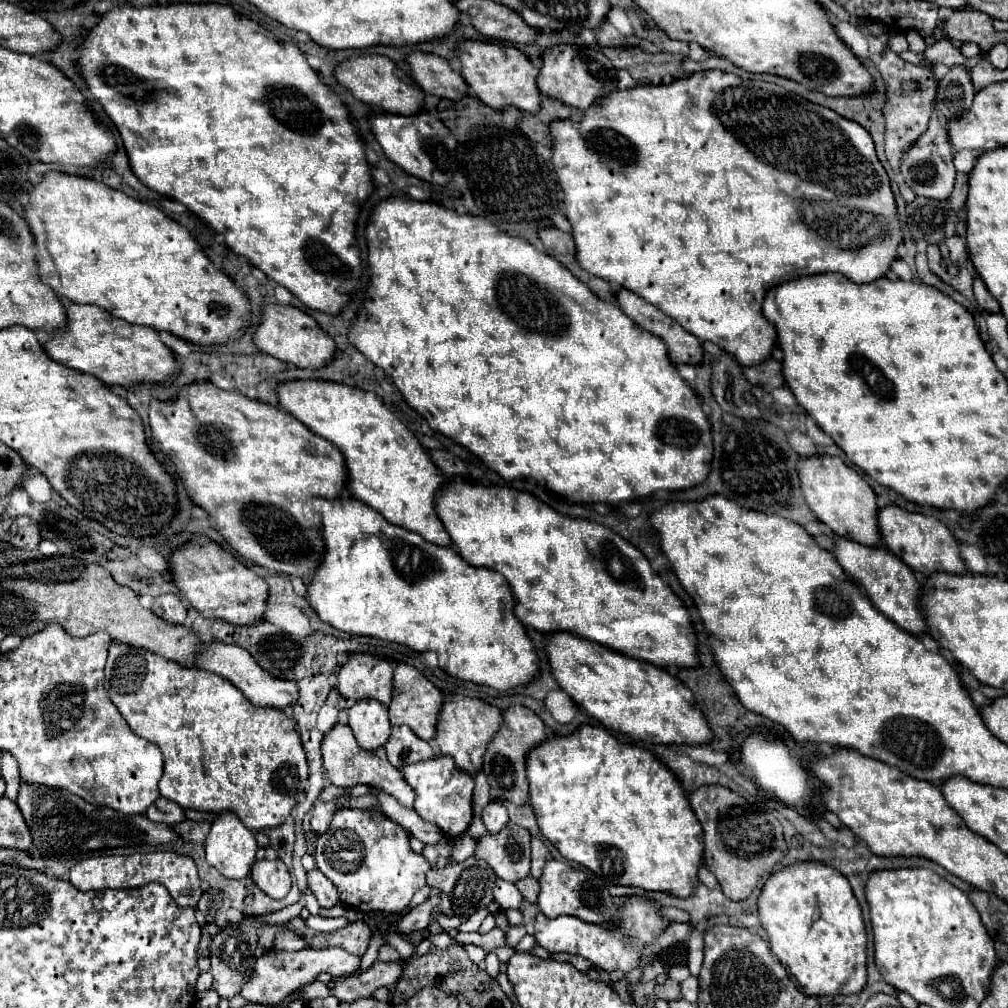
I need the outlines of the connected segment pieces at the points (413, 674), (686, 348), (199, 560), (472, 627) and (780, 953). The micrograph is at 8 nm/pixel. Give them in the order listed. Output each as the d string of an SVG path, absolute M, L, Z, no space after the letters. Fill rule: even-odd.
M398 664L396 666L394 696L392 696L392 704L388 706L392 726L406 724L414 730L414 734L418 734L418 738L428 742L436 736L436 722L438 722L438 712L440 712L442 704L444 704L442 692L420 670L412 668L408 664Z
M630 290L616 292L616 302L638 326L660 336L666 342L674 364L702 364L702 342L694 334L684 330L674 318L666 316L656 306L650 306L650 302Z
M198 536L172 554L170 574L174 586L180 590L180 596L208 618L220 618L234 626L254 626L264 620L268 602L266 580L206 536ZM184 588L196 588L198 594L186 594Z
M338 498L334 502L316 500L314 506L316 506L316 510L322 516L326 552L324 552L322 566L316 570L316 574L312 576L312 582L308 584L306 600L312 604L312 608L316 610L316 614L320 616L322 622L334 626L336 630L348 632L348 634L372 636L372 638L380 638L380 640L388 640L388 642L398 642L398 644L404 644L404 646L408 646L408 648L412 648L416 652L428 652L428 650L432 650L432 652L438 654L440 668L444 672L448 672L450 676L460 678L460 680L466 680L466 682L474 682L474 684L484 684L484 686L490 686L490 688L500 690L500 692L510 690L510 688L516 688L516 686L524 686L524 684L532 682L540 674L540 664L538 664L536 648L534 648L534 644L532 644L532 640L530 640L530 636L526 632L526 626L514 614L516 600L514 600L512 590L506 584L508 580L502 574L492 572L492 570L486 570L486 568L474 568L454 548L446 548L446 546L442 548L442 546L430 544L420 534L390 524L382 514L378 514L376 510L372 510L370 506L366 506L364 502L360 502L356 498Z
M792 864L774 872L758 900L770 948L808 996L860 994L866 986L866 924L850 882L832 866Z

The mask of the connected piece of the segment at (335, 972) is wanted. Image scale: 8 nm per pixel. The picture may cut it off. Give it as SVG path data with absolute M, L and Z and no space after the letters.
M304 948L298 952L278 952L278 950L268 950L264 956L260 956L254 962L252 976L248 982L244 982L244 990L240 992L244 1000L256 1002L256 1004L272 1004L278 1006L284 1002L292 992L296 992L300 986L314 982L316 974L328 972L334 980L346 978L350 974L356 974L360 968L360 956L348 954L346 950L340 948L328 948L328 950L314 950L314 948Z

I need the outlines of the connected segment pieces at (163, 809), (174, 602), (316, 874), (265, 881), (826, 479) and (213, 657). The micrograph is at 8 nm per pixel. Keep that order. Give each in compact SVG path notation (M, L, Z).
M158 798L158 802L154 802L146 816L152 820L152 822L162 822L162 824L168 824L168 826L174 826L178 822L184 820L184 810L172 802L172 800L166 800L166 798Z
M162 594L154 598L152 612L170 624L184 624L186 620L186 606L176 594Z
M312 870L308 872L308 888L312 890L312 894L316 896L320 908L332 908L338 904L338 890L336 886L320 872L320 870Z
M264 858L252 864L252 880L272 898L284 898L292 886L290 872L280 858Z
M818 456L802 458L798 462L798 472L804 498L820 522L830 526L830 530L842 538L872 548L880 546L880 530L876 530L876 510L880 510L878 496L854 468L846 466L836 456Z
M224 642L202 644L200 652L194 658L194 666L202 668L202 670L208 670L208 672L214 672L214 674L230 680L256 706L272 706L272 708L284 710L284 708L290 708L294 704L294 700L298 698L298 688L296 688L294 682L272 678L266 670L262 670L254 662L254 658L248 654L248 650L244 650L236 644L224 644Z

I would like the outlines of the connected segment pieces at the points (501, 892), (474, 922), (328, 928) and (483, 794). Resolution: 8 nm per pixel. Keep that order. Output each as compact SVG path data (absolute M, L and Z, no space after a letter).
M498 878L496 884L494 884L494 898L502 906L502 910L506 910L506 908L520 910L522 898L520 898L520 892L516 890L514 884L508 884L508 882L504 882L504 880Z
M486 908L479 909L473 913L467 921L464 921L459 927L459 932L472 933L478 932L480 925L482 924L484 918L488 916L489 911Z
M312 914L308 918L304 918L304 922L308 928L320 930L320 932L332 932L336 928L350 924L350 920L346 920L346 918L322 918L322 916L312 916Z
M484 772L474 776L474 814L482 814L484 806L492 800L490 796L490 786L488 786L488 778Z

